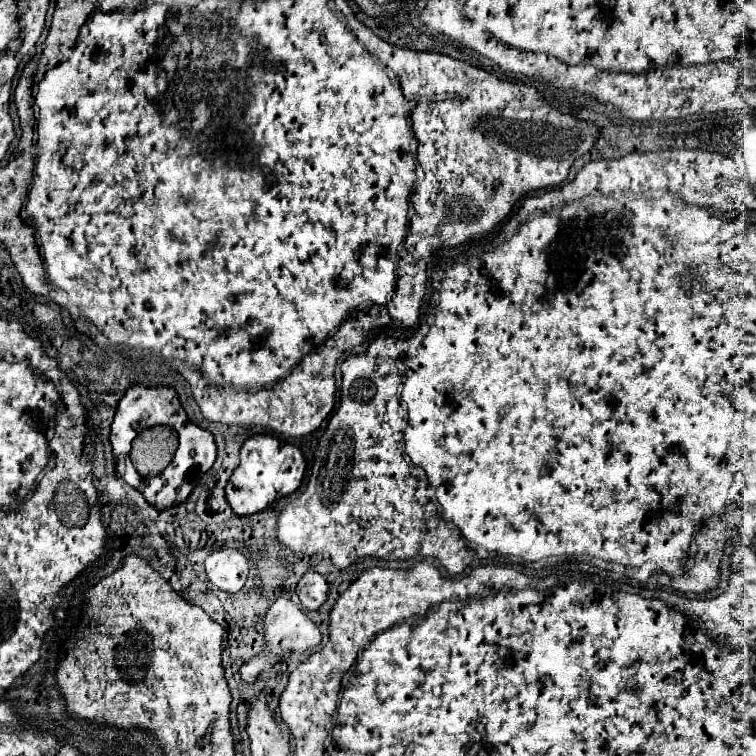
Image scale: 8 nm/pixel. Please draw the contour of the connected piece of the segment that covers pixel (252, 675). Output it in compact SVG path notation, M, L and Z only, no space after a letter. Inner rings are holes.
M278 598L266 612L264 618L264 642L266 648L260 650L254 658L250 658L246 664L240 666L238 674L246 684L252 684L258 680L260 674L268 672L274 664L280 664L286 660L288 654L300 654L306 652L314 646L318 646L322 642L322 632L318 630L318 626L288 598Z

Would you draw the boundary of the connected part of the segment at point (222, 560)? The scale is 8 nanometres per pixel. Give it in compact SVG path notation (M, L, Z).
M218 550L206 558L206 574L224 592L238 592L248 578L248 558L240 550Z

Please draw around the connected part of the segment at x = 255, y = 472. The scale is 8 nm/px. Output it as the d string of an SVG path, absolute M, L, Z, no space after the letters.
M270 434L250 436L242 444L240 464L234 468L226 484L226 500L238 516L260 512L272 502L292 494L304 478L304 468L306 468L304 456L294 444L278 440L276 436L270 436Z

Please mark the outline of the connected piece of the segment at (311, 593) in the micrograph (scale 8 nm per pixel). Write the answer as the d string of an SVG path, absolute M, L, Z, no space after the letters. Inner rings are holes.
M310 570L310 572L306 572L306 574L300 578L300 582L298 582L298 586L296 586L296 594L298 594L302 606L304 606L306 610L314 612L314 610L318 610L318 608L326 602L326 598L328 598L328 582L324 580L324 576L320 576L318 572Z

